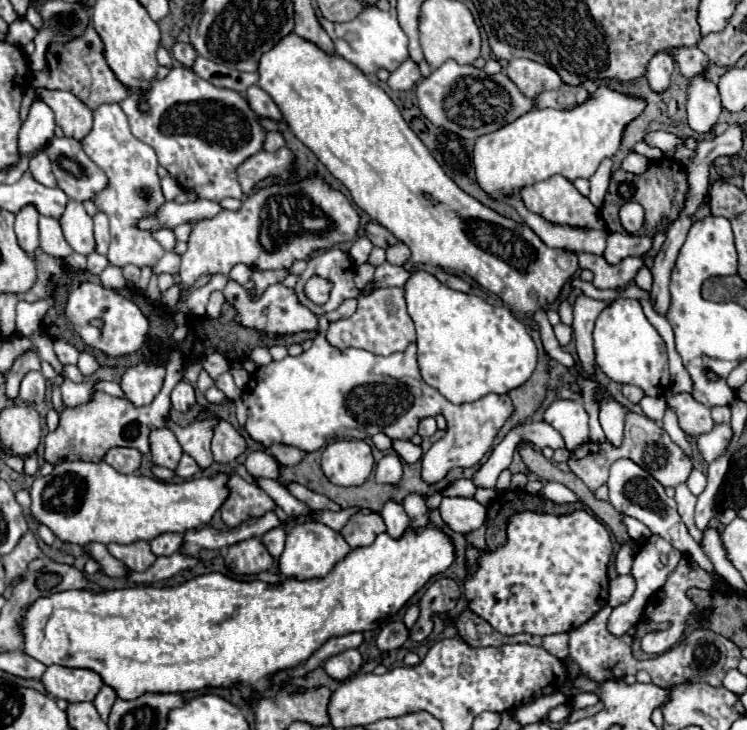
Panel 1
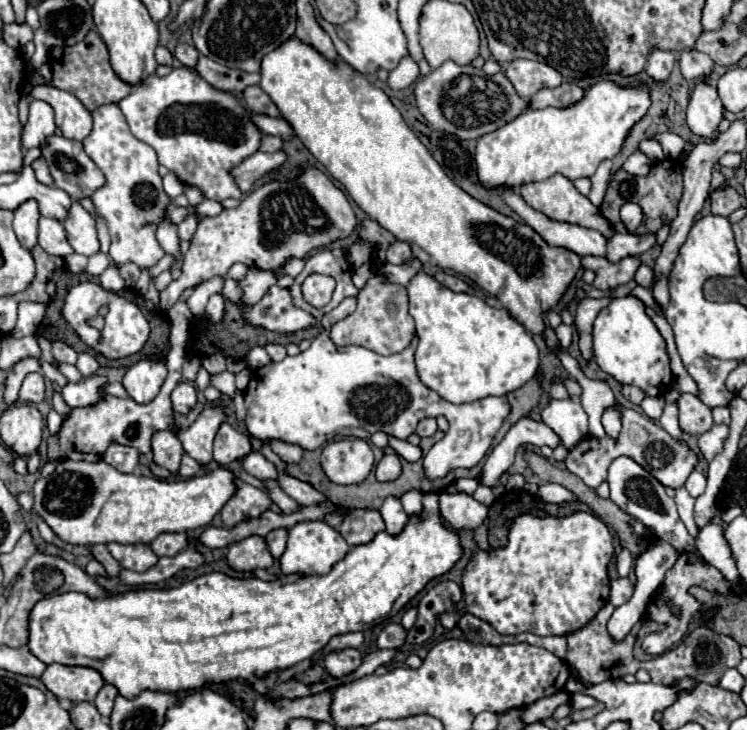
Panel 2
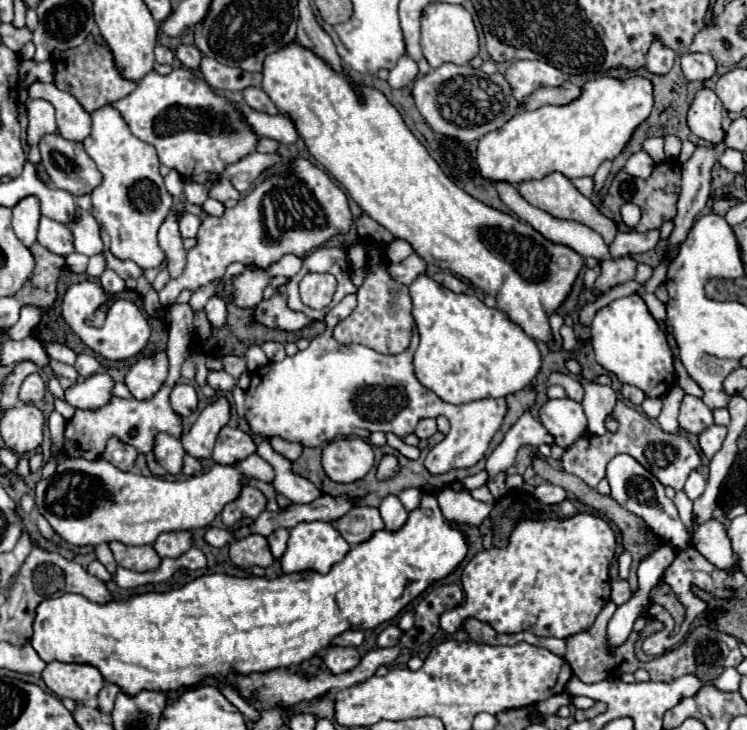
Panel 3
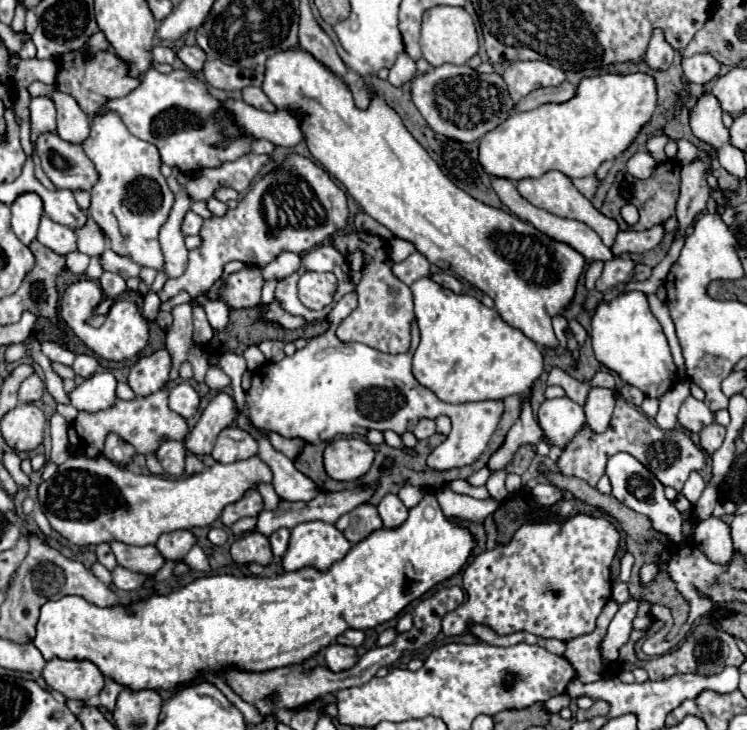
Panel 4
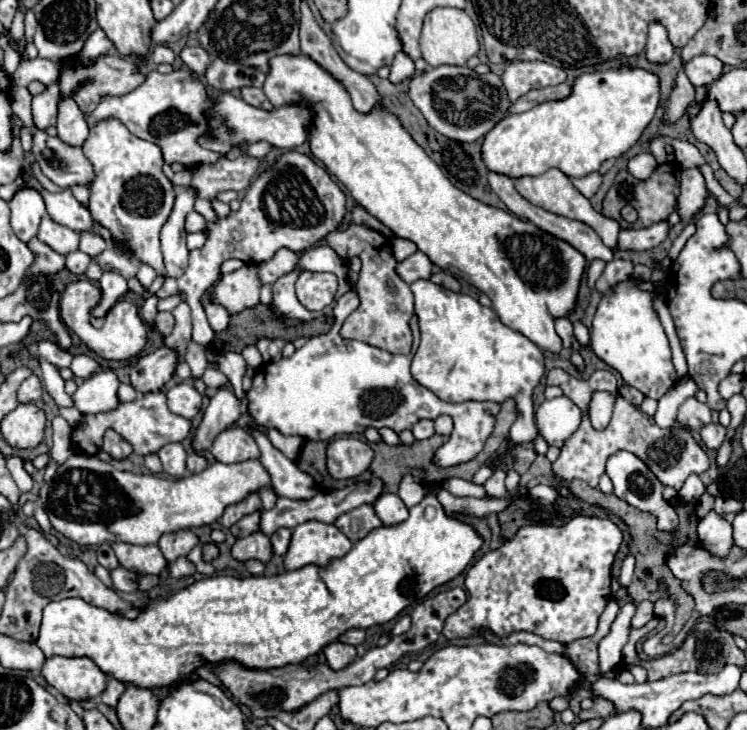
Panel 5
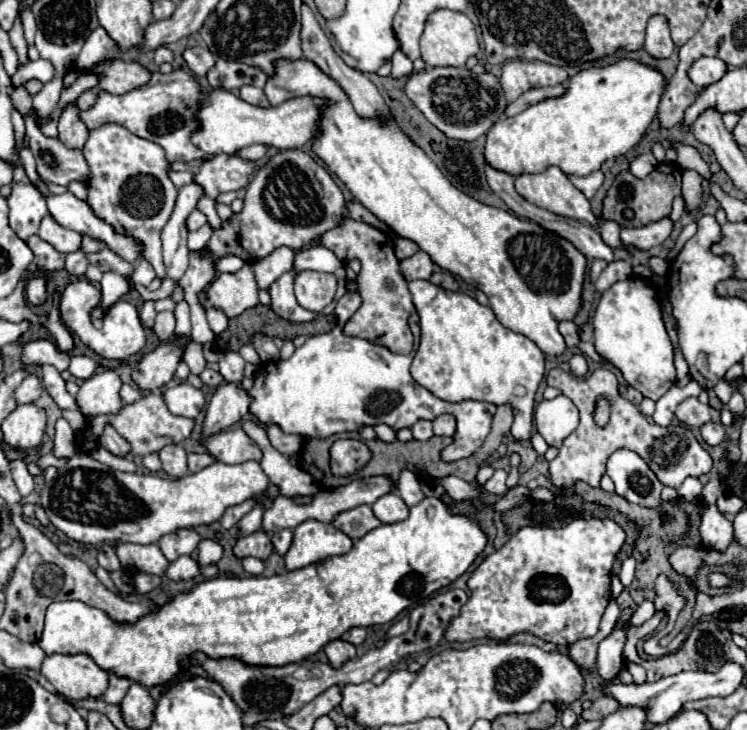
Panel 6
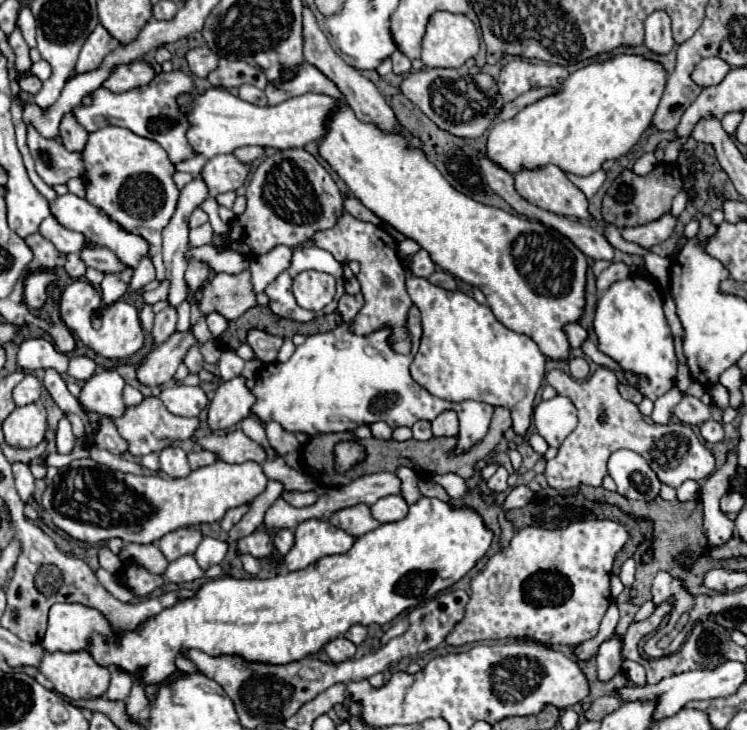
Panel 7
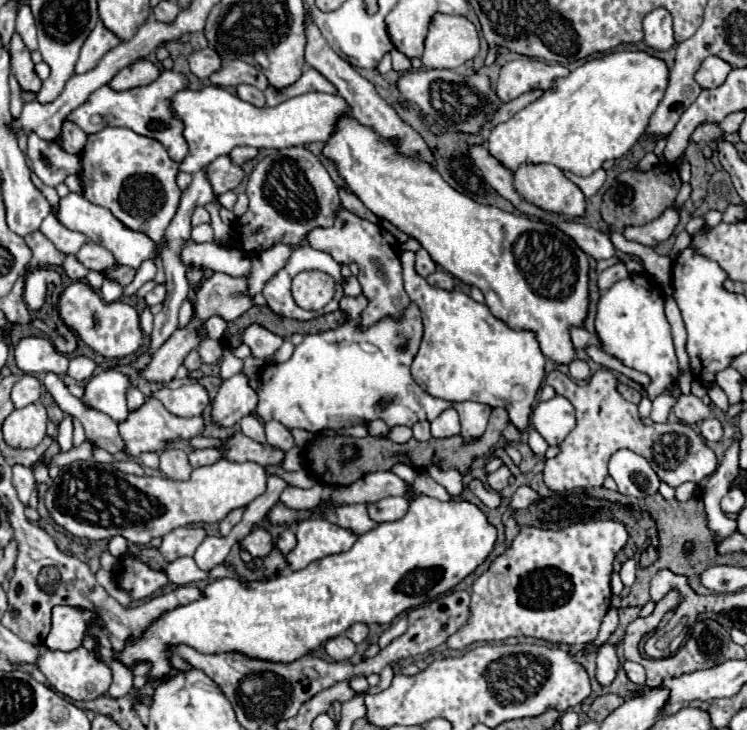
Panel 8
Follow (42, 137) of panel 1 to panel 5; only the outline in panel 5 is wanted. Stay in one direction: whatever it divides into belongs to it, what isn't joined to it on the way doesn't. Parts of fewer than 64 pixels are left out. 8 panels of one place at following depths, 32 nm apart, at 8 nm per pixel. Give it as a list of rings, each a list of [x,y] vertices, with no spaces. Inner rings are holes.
[[[52,82],[46,86],[44,92],[32,98],[32,116],[34,124],[44,130],[48,124],[56,124],[56,112],[58,112],[58,100],[60,100],[60,82]]]

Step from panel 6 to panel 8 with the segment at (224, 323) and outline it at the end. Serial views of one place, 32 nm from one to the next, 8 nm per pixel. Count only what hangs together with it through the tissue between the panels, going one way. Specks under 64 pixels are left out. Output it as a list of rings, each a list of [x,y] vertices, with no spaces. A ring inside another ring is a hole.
[[[214,316],[206,322],[206,332],[208,332],[208,338],[212,338],[212,340],[220,340],[224,336],[224,330],[226,330],[226,322],[220,320],[218,316]]]

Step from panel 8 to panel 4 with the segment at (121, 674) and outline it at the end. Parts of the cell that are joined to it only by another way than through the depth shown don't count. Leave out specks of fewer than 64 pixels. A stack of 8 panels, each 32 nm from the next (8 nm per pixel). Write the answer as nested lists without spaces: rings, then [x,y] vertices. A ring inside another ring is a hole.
[[[108,678],[104,690],[100,692],[100,704],[106,706],[108,710],[112,710],[112,708],[116,706],[116,698],[118,698],[118,694],[120,694],[122,690],[124,690],[122,684],[118,684],[118,682],[114,682],[112,678]]]

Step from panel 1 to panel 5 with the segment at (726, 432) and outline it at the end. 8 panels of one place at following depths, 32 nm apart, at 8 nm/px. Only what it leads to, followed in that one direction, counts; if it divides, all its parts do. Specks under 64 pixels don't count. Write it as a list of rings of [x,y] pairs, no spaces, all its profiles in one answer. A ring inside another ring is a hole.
[[[706,424],[702,430],[702,442],[708,446],[708,448],[720,448],[724,438],[726,438],[726,428],[722,424]]]

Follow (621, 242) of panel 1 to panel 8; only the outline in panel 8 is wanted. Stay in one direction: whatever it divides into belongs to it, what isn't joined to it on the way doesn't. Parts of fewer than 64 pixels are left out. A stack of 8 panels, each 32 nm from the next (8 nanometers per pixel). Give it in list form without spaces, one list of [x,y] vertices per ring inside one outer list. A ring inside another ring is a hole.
[[[672,204],[656,220],[648,222],[644,226],[630,226],[622,234],[624,234],[626,240],[634,240],[634,242],[640,242],[644,246],[654,246],[654,244],[664,242],[664,240],[670,238],[678,220],[680,220],[680,210]]]

